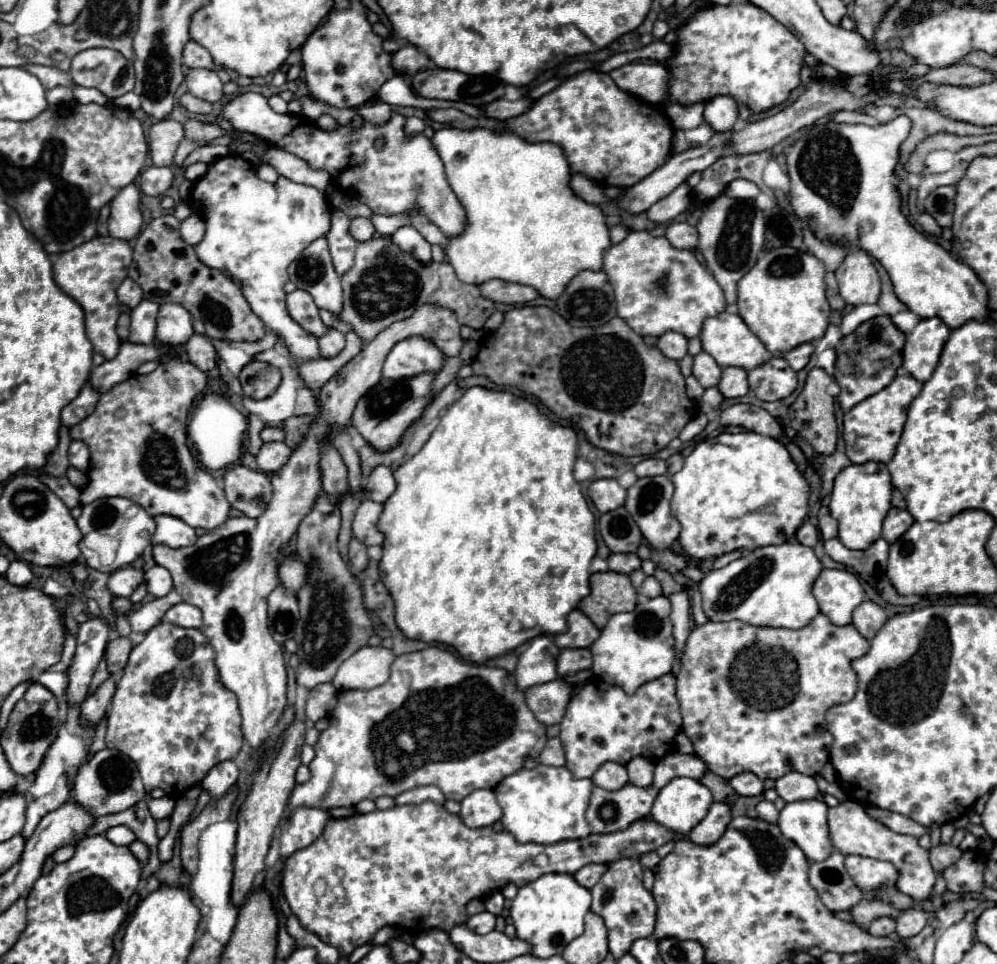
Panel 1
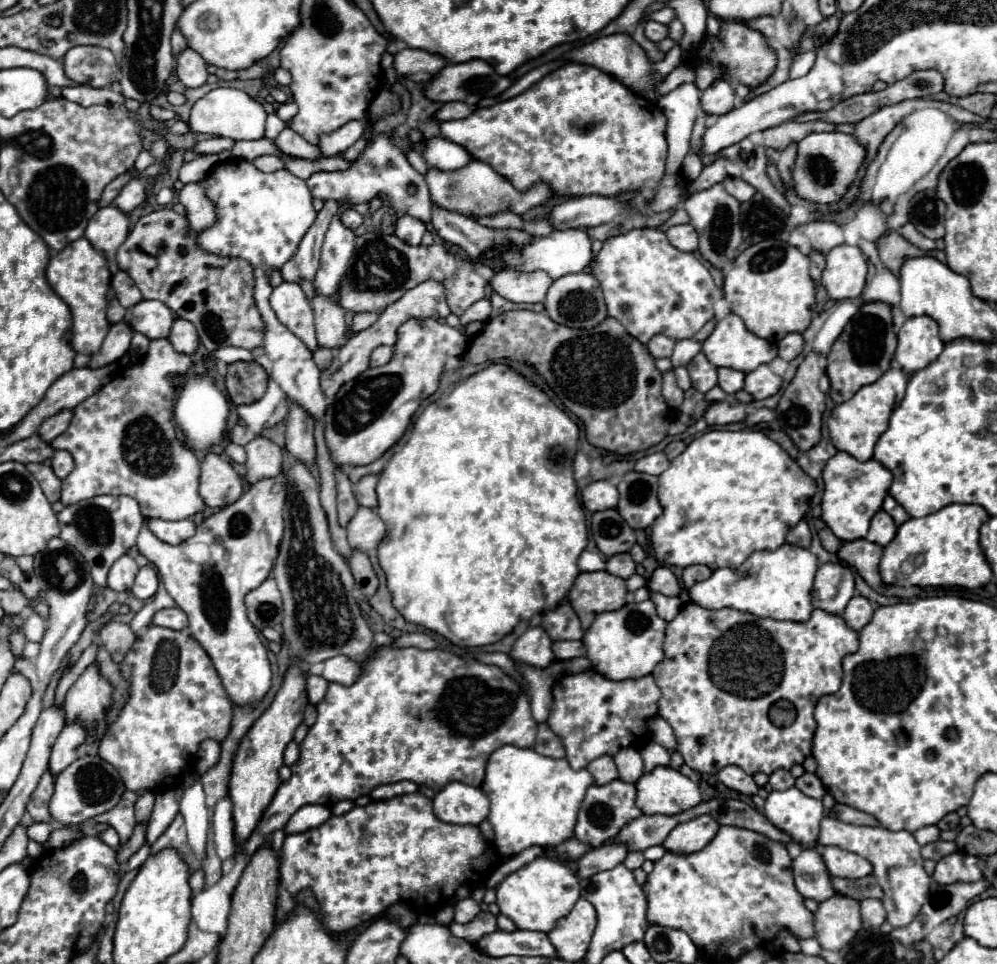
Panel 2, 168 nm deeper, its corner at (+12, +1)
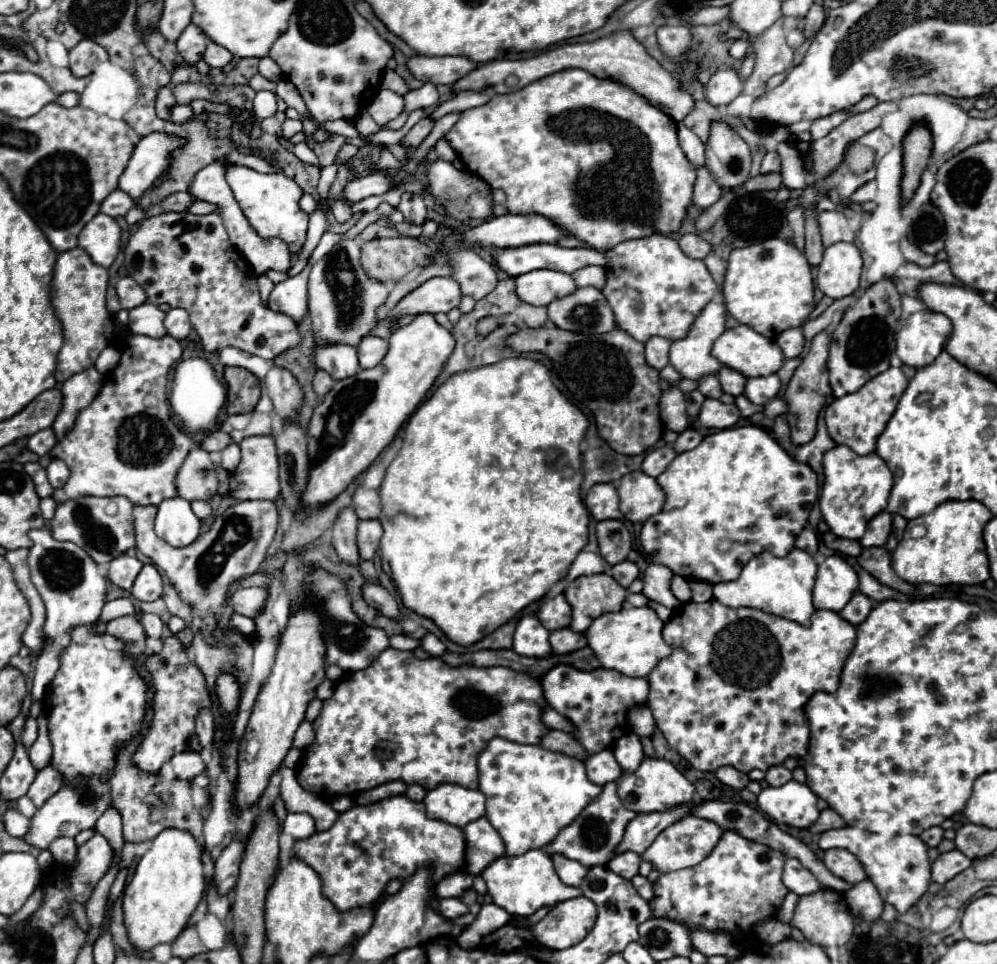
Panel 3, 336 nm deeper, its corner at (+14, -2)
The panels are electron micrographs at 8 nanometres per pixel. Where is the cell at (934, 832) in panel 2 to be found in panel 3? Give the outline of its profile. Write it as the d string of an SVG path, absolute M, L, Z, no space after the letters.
M929 827L925 833L919 835L921 841L927 845L927 847L937 847L943 839L943 829L941 827Z

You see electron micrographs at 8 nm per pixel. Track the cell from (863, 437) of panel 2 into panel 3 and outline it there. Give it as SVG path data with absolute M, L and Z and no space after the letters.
M889 367L885 373L873 377L867 381L857 393L845 395L841 399L835 399L827 409L825 409L825 423L829 437L837 445L847 445L853 449L857 455L871 455L875 451L875 441L883 433L887 421L891 419L903 391L907 389L907 377L903 375L901 369Z

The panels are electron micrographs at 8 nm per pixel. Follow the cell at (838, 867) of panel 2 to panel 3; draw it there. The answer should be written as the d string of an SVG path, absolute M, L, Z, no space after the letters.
M827 849L825 857L823 857L823 863L827 865L827 869L833 875L845 879L851 885L861 883L863 879L867 879L867 873L865 873L863 865L857 861L857 857L853 857L845 849Z

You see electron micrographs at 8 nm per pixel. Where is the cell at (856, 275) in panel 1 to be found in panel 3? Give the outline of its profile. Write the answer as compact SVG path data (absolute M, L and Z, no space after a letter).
M837 243L825 249L823 261L817 267L817 287L831 299L853 295L859 287L863 259L853 243Z

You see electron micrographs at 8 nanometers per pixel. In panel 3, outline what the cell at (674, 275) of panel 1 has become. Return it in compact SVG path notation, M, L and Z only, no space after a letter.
M653 233L649 237L623 241L603 255L607 257L603 295L613 309L615 325L641 343L655 335L671 341L685 337L707 303L724 301L712 275L720 275L722 279L728 263L714 252L703 260L691 259L679 249L675 239Z

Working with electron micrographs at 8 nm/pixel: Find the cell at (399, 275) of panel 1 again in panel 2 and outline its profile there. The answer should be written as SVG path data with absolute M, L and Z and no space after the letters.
M367 232L357 238L347 278L339 290L339 304L351 312L381 312L397 302L407 290L425 280L439 280L447 290L447 304L453 314L461 316L473 302L485 298L487 280L473 268L469 260L457 258L445 244L411 246L395 234Z

